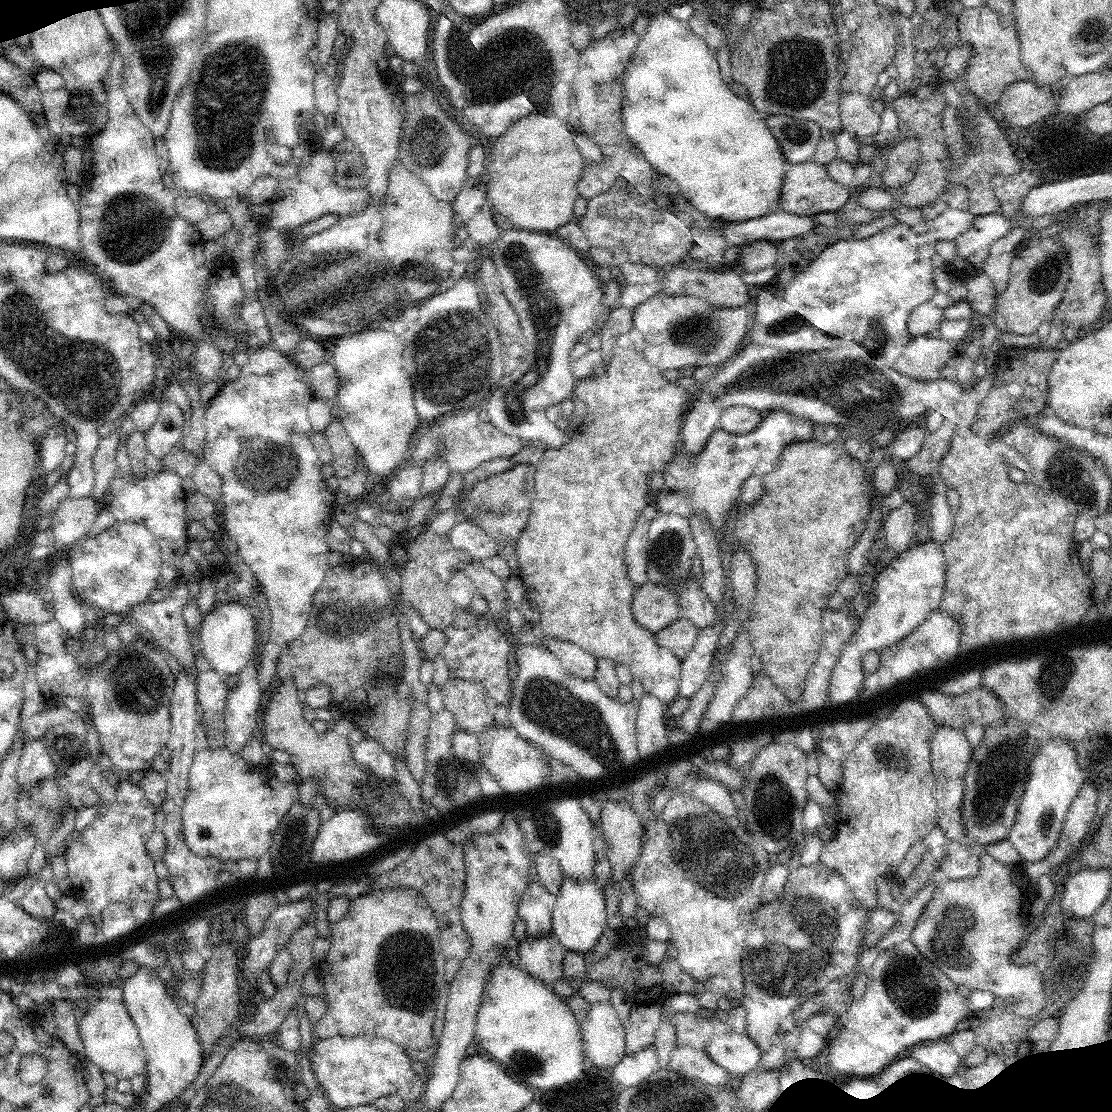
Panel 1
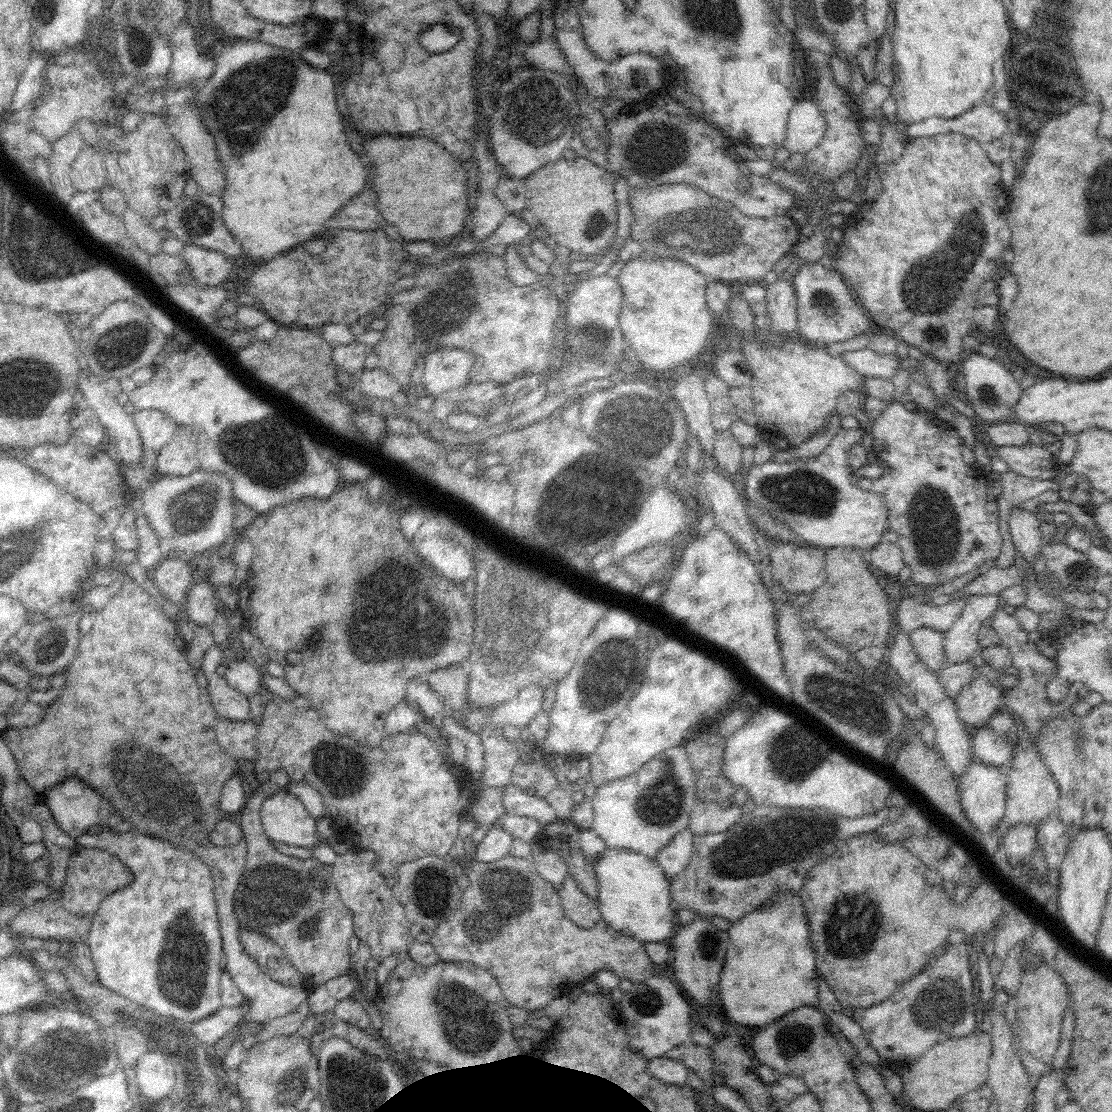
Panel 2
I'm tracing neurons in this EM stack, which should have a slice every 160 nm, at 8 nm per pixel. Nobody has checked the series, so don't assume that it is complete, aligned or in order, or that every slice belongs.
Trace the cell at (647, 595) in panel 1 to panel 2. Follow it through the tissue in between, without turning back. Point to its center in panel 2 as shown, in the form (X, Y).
(364, 626)

